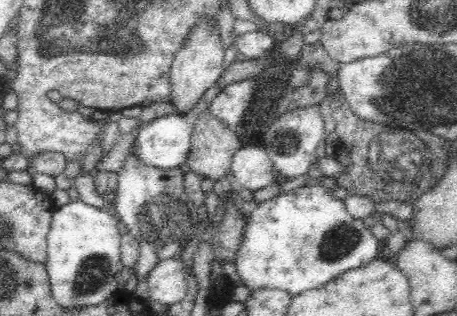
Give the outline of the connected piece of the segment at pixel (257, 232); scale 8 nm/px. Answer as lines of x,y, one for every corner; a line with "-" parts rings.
299,186
258,204
249,217
240,248
236,252
235,267
240,284
249,291
280,289
292,296
327,284
344,272
367,265
376,257
378,240
362,219
353,218
345,209
344,202
328,193
324,186

